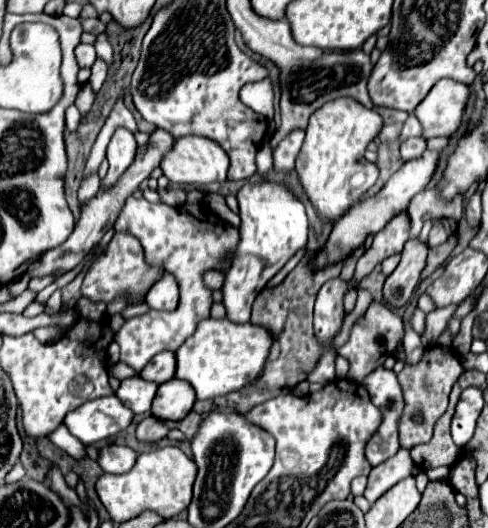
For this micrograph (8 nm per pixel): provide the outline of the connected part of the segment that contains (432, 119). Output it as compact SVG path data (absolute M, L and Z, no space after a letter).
M448 78L440 80L416 110L410 112L422 124L422 138L430 140L436 136L450 136L462 122L468 94L468 84Z

